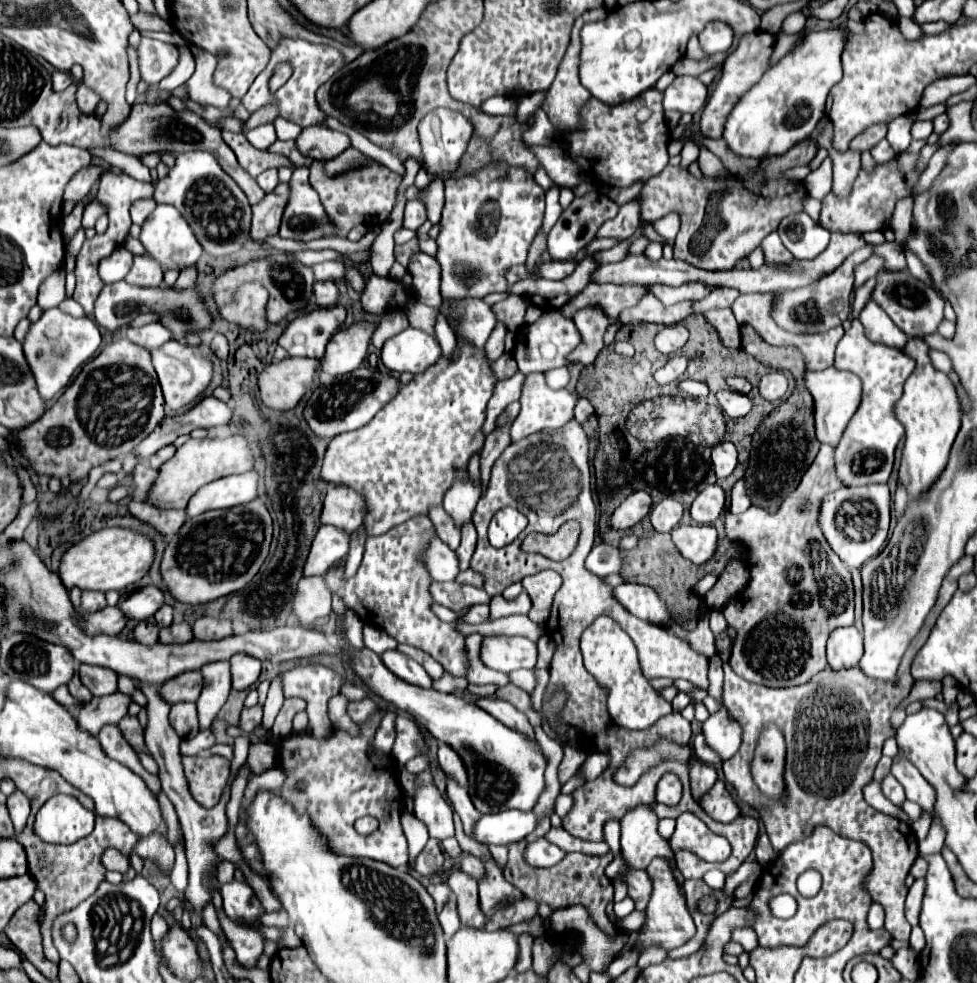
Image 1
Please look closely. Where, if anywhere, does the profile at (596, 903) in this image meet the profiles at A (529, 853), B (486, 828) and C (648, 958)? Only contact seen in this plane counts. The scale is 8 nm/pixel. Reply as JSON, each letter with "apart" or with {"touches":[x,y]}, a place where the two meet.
{"A":{"touches":[538,867]},"B":{"touches":[516,841]},"C":"apart"}

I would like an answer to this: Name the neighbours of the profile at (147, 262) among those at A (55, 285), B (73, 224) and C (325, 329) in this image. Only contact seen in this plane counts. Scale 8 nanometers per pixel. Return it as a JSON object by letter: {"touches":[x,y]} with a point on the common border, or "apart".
{"A":"apart","B":"apart","C":"apart"}

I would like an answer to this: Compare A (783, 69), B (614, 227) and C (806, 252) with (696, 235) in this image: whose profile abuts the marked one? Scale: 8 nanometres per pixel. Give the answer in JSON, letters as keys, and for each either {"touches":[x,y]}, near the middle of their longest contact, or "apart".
{"A":{"touches":[785,151]},"B":{"touches":[640,208]},"C":{"touches":[786,216]}}

